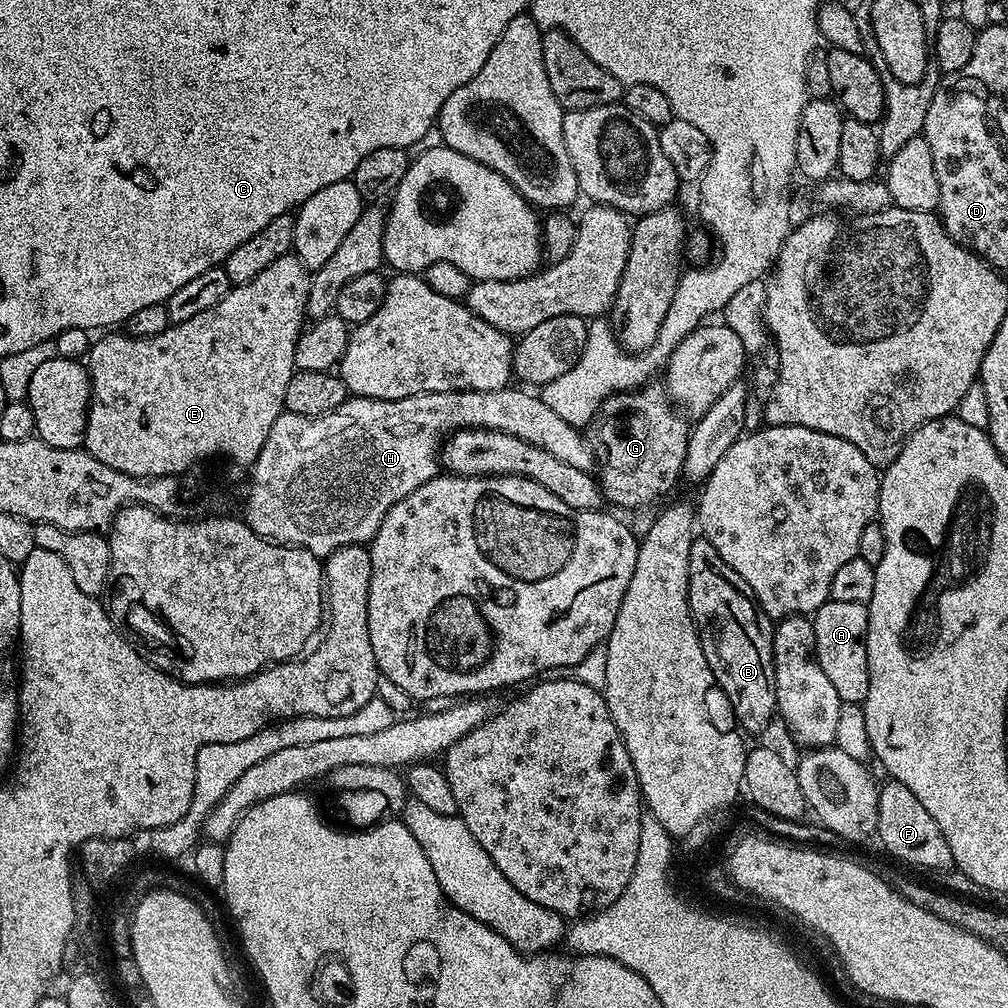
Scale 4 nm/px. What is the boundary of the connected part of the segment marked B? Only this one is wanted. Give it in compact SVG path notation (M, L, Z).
M703 538L693 539L690 546L688 605L715 687L721 688L732 703L732 712L745 733L762 731L772 716L774 720L777 715L772 645L774 622L756 603L748 583L726 566L718 550Z

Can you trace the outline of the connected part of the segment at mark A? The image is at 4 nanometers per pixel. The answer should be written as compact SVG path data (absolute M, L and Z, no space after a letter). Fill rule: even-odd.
M834 599L826 601L811 617L814 626L814 642L816 643L816 661L822 666L826 678L838 690L838 698L846 704L863 705L866 694L870 690L870 674L868 673L868 655L866 654L866 638L868 637L868 605L858 602L838 602Z

